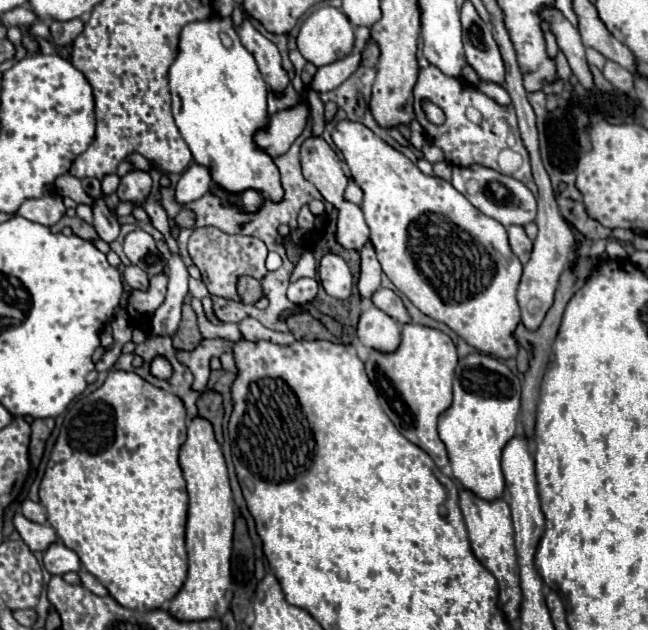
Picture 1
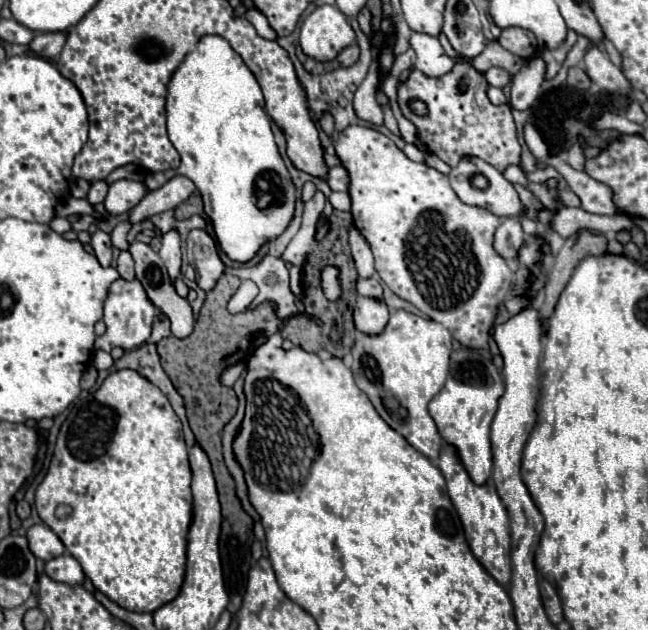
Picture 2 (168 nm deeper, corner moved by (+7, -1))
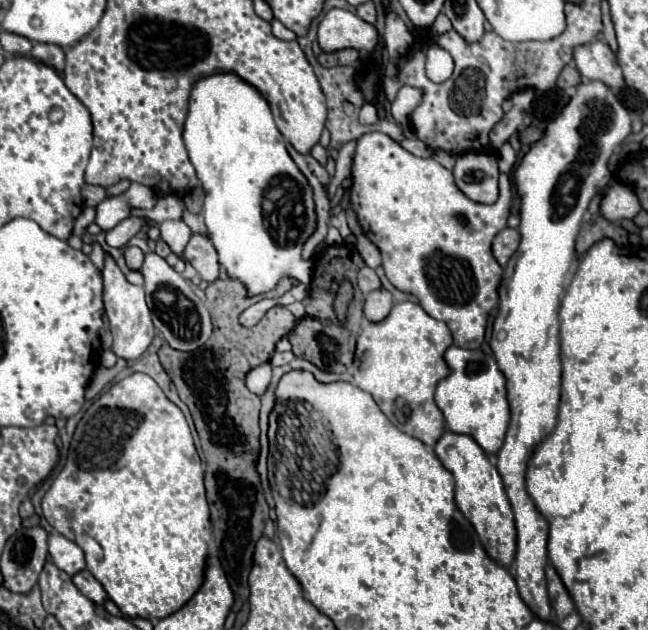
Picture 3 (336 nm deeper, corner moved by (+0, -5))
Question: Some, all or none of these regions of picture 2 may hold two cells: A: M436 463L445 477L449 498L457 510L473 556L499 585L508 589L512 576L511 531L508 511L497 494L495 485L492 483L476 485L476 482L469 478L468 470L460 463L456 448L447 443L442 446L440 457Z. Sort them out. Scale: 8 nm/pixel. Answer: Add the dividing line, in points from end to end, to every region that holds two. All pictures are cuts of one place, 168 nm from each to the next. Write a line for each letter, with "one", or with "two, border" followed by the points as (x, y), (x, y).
A: one

